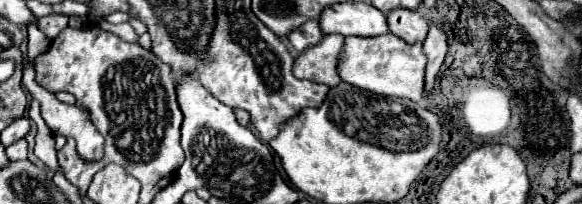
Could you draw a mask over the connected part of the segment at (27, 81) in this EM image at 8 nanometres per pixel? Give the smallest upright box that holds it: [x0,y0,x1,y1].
[22,63,103,161]

